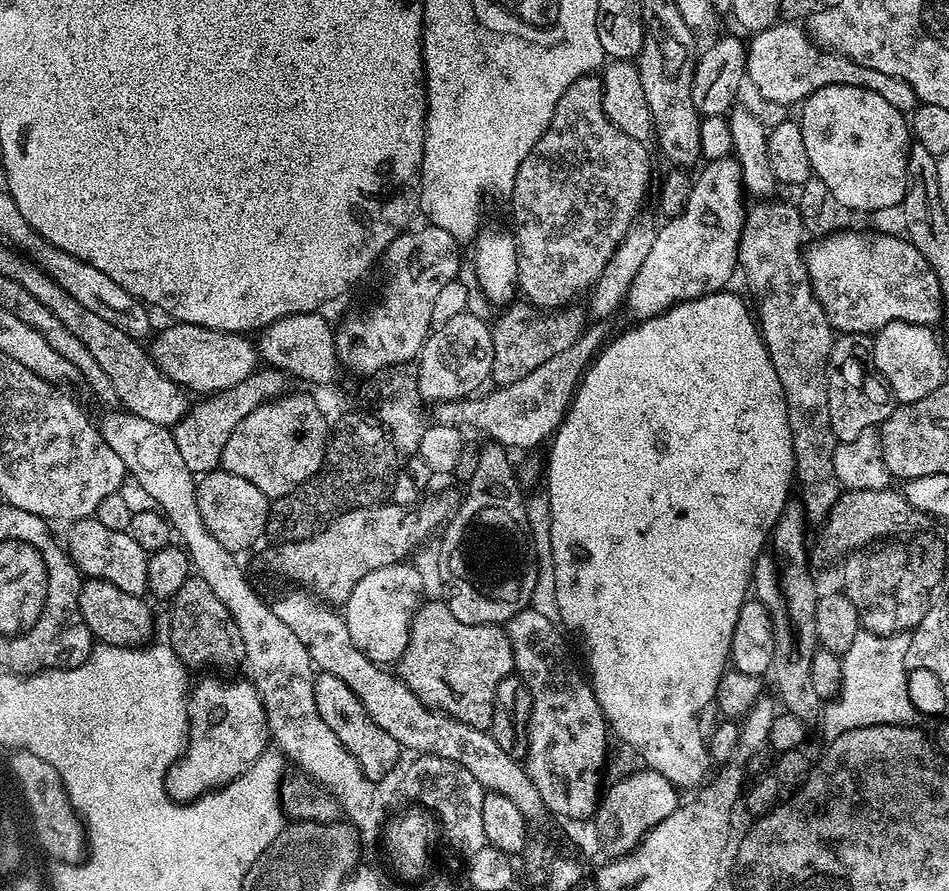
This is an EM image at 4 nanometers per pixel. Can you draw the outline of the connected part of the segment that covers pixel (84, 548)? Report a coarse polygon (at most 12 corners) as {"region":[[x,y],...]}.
{"region":[[95,518],[69,528],[66,551],[85,577],[143,597],[149,553]]}

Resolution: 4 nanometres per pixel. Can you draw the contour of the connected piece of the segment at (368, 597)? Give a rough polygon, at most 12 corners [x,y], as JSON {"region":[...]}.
{"region":[[412,562],[364,572],[342,605],[352,645],[399,661],[424,580]]}

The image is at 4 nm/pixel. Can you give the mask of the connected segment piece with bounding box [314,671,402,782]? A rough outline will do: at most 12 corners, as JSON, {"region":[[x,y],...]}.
{"region":[[317,671],[314,706],[371,780],[400,743],[334,674]]}

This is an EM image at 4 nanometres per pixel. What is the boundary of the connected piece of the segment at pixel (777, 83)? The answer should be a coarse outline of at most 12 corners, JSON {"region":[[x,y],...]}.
{"region":[[777,22],[746,44],[745,75],[766,100],[801,103],[827,85],[868,89],[899,112],[901,79]]}

